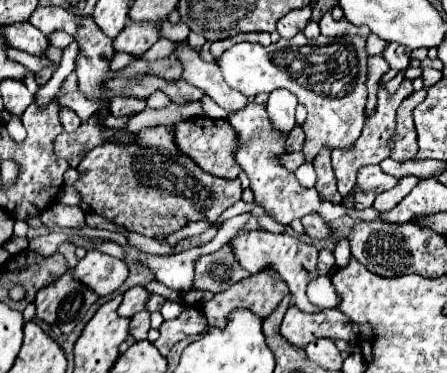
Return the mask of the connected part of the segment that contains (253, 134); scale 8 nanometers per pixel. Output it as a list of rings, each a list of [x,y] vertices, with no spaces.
[[[248,103],[244,109],[230,114],[228,121],[234,127],[236,141],[238,141],[238,149],[236,149],[234,155],[236,155],[238,165],[246,171],[246,175],[250,179],[254,199],[262,207],[266,207],[266,211],[276,221],[290,225],[294,219],[300,219],[300,217],[310,215],[310,213],[318,213],[324,221],[332,223],[332,221],[336,221],[336,219],[340,219],[348,213],[348,209],[344,205],[334,205],[330,201],[320,199],[316,189],[304,189],[298,183],[298,179],[294,177],[294,173],[288,171],[280,163],[280,153],[286,151],[288,133],[276,131],[276,127],[272,127],[272,121],[268,119],[268,113],[266,113],[266,105]]]

